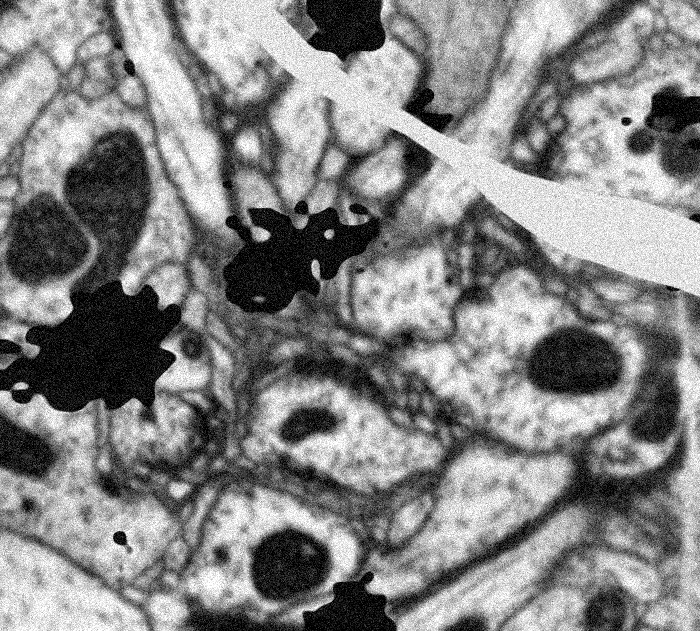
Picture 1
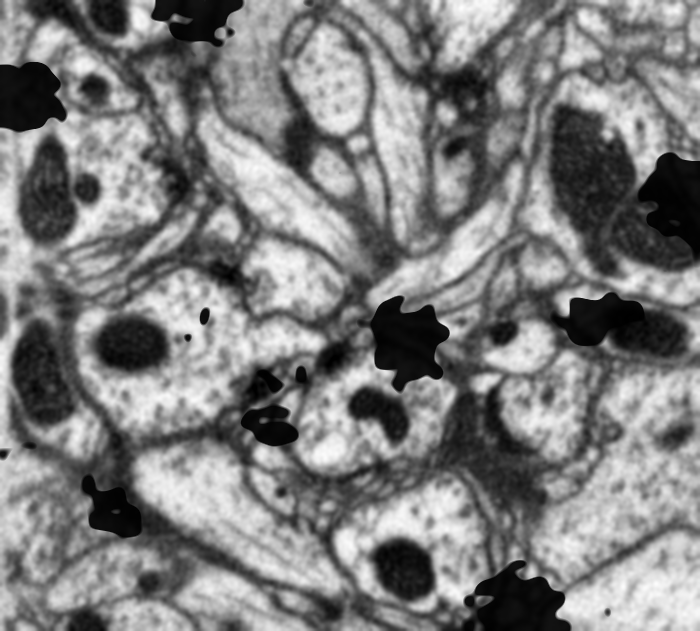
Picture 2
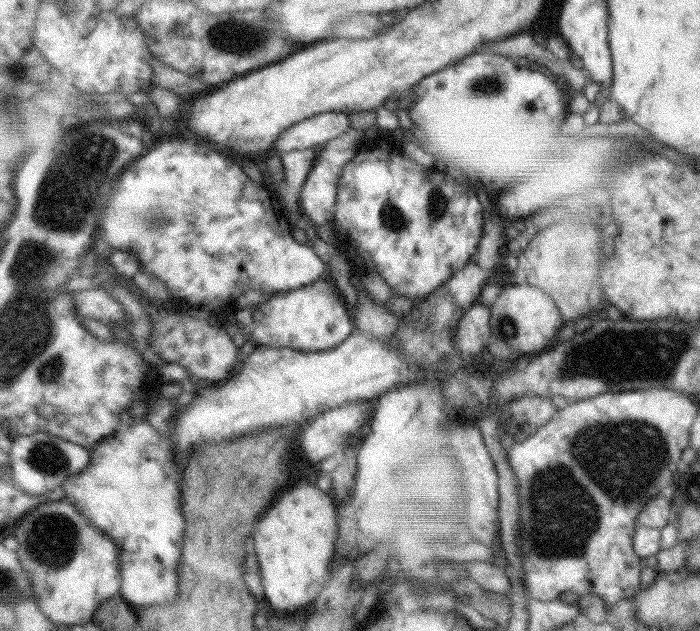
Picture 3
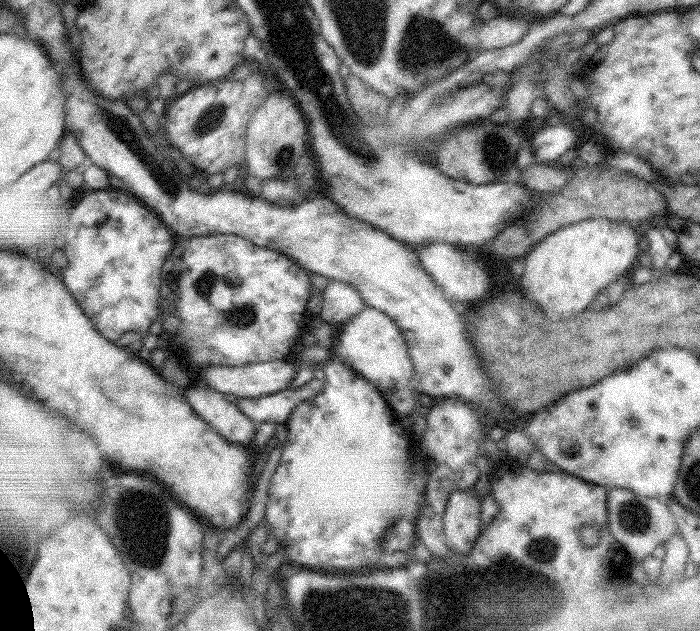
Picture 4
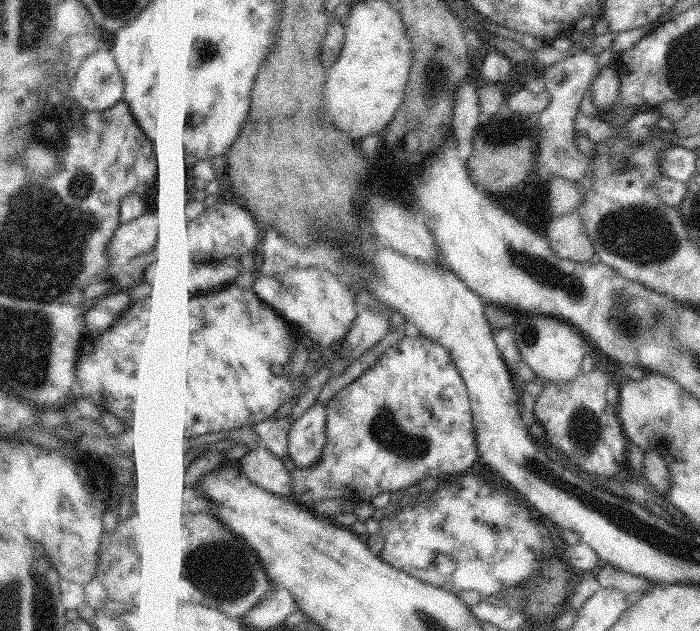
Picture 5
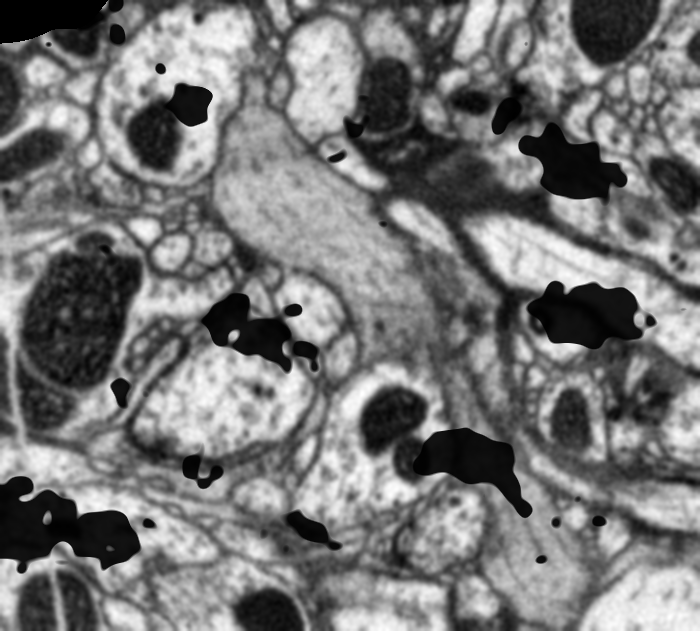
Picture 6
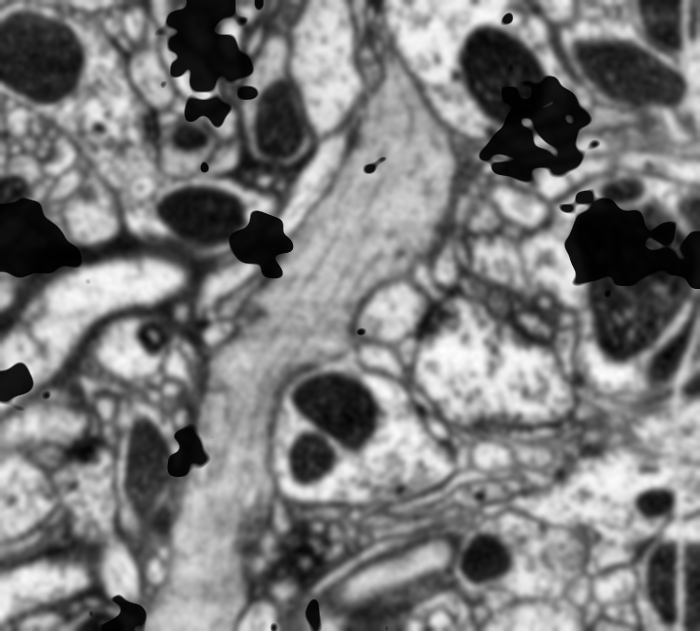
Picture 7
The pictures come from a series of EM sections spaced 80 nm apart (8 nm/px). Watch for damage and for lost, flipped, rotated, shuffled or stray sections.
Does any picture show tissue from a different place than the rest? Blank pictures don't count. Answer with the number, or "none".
none

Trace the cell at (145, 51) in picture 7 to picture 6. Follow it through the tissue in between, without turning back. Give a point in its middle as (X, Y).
(521, 41)

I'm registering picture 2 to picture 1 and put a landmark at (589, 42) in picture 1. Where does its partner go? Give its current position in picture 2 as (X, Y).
(124, 70)

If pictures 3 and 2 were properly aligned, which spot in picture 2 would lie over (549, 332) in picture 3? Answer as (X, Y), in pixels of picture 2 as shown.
(559, 338)

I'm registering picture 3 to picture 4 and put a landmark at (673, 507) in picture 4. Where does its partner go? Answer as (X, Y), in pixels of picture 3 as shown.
(47, 497)

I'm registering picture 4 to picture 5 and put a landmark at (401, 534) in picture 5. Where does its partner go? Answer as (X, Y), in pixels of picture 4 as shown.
(125, 313)

